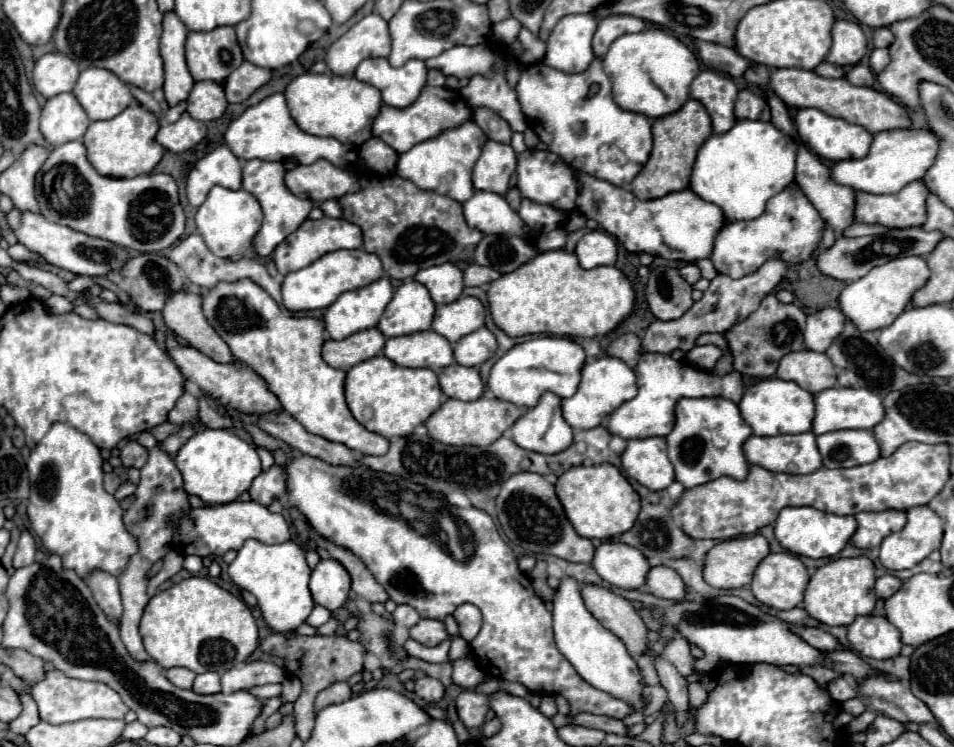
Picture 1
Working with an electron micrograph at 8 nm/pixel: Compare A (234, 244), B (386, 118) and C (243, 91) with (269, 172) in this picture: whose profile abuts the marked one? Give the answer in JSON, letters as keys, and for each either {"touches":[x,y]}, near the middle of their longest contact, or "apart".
{"A":{"touches":[261,211]},"B":"apart","C":"apart"}

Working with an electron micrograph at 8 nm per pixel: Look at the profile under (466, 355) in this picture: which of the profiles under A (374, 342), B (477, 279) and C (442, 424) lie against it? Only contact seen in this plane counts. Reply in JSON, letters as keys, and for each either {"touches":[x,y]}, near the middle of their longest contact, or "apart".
{"A":"apart","B":"apart","C":"apart"}

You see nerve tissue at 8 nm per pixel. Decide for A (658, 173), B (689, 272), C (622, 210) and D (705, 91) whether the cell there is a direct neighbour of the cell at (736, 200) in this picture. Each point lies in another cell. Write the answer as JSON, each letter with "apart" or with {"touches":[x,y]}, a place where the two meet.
{"A":{"touches":[695,159]},"B":"apart","C":{"touches":[708,201]},"D":{"touches":[727,130]}}

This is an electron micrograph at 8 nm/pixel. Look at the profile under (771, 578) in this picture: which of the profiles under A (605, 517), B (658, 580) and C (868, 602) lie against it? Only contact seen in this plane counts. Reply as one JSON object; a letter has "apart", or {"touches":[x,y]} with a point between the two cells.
{"A":"apart","B":"apart","C":{"touches":[805,587]}}

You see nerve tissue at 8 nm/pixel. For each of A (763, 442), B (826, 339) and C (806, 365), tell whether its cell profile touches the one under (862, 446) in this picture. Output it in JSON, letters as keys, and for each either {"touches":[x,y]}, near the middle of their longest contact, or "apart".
{"A":{"touches":[819,451]},"B":"apart","C":"apart"}

